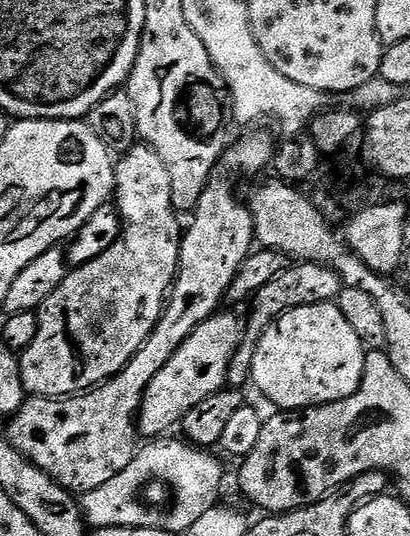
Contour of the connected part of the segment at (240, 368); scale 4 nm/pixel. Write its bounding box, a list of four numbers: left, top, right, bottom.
[226,261,343,387]

